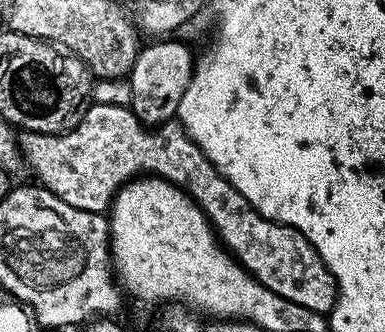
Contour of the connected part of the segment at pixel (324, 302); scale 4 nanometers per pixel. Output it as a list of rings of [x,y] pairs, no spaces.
[[[93,102],[81,113],[79,126],[75,126],[70,132],[39,134],[22,131],[17,136],[17,146],[21,150],[21,158],[27,168],[29,164],[30,170],[41,179],[38,180],[40,187],[54,192],[63,202],[67,202],[67,206],[75,206],[79,210],[108,213],[118,190],[130,180],[146,174],[159,176],[168,184],[179,186],[203,210],[203,214],[213,225],[218,240],[233,253],[234,260],[246,272],[250,272],[264,288],[312,312],[318,314],[332,312],[333,305],[337,302],[337,280],[325,267],[325,263],[319,258],[309,239],[299,230],[263,218],[255,211],[247,202],[247,198],[243,198],[243,194],[239,194],[239,190],[235,190],[235,186],[231,186],[231,182],[227,182],[219,174],[219,170],[215,170],[207,154],[203,154],[203,150],[195,146],[195,142],[186,134],[180,122],[166,122],[149,127],[142,124],[132,107],[124,103]]]

